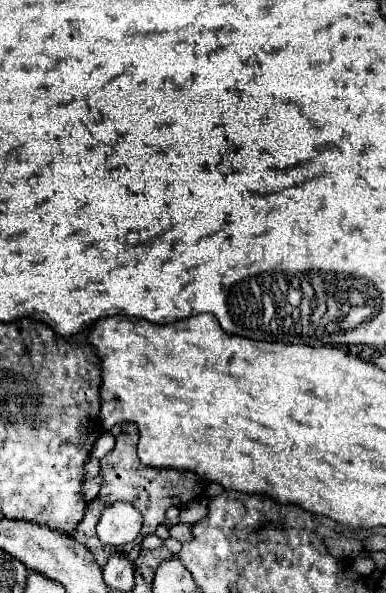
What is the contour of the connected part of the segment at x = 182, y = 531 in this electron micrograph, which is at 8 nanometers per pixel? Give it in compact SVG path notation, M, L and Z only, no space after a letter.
M176 524L176 526L172 526L170 528L170 536L172 538L176 538L178 542L190 542L192 538L194 538L194 534L192 534L192 524Z

